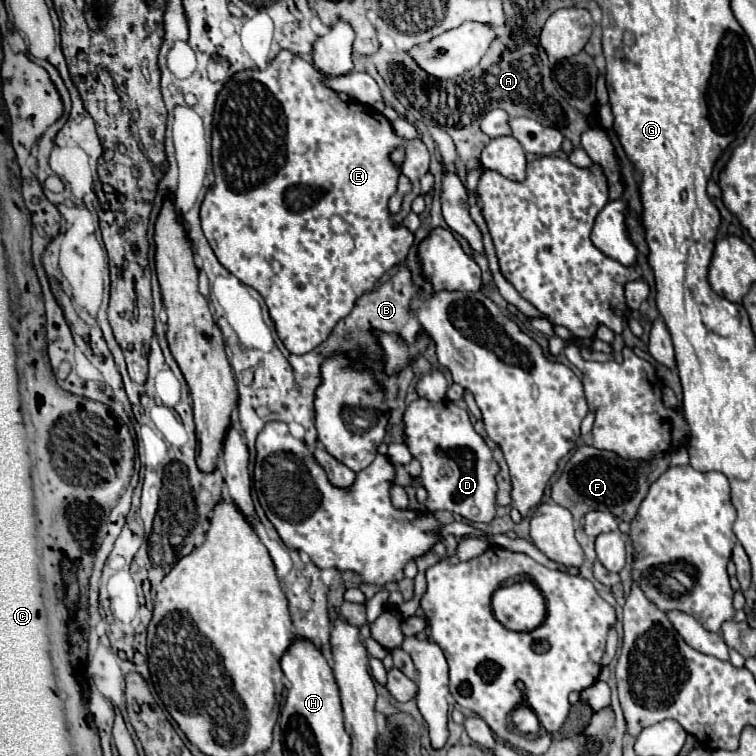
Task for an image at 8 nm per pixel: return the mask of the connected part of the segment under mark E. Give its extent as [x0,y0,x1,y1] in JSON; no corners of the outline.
[201,50,429,354]

